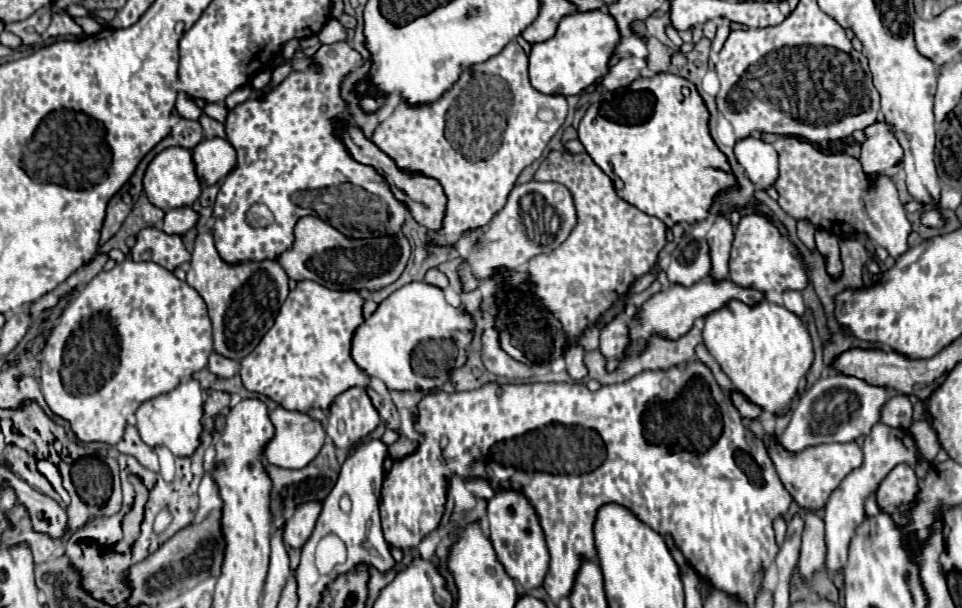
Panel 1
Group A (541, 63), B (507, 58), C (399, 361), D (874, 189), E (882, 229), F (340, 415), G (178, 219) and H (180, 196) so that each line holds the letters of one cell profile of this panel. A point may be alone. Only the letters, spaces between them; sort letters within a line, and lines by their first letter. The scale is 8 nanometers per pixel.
A
B
C
D E
F
G
H

